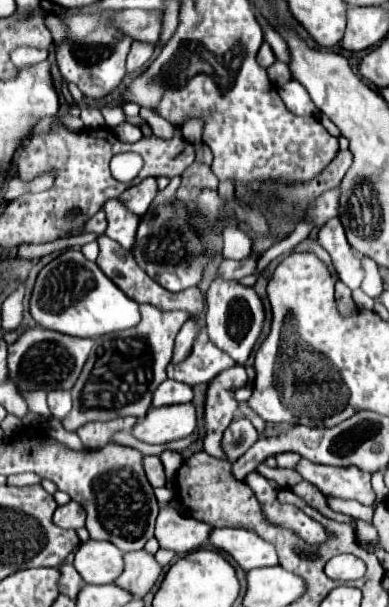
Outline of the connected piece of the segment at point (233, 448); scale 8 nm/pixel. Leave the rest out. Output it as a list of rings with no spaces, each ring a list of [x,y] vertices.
[[[236,417],[222,435],[222,451],[230,461],[244,455],[258,439],[258,431],[246,417]]]

